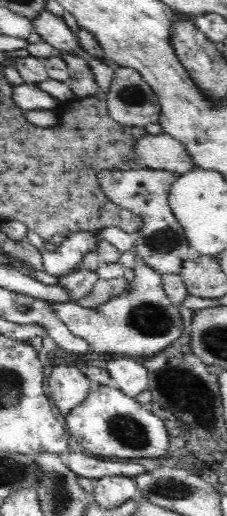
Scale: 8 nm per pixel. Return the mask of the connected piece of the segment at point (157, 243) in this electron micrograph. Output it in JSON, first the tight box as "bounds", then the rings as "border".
{"bounds":[100,168,192,274],"border":[[[148,168],[100,172],[100,186],[103,187],[103,192],[116,204],[132,209],[144,217],[144,226],[134,237],[135,250],[137,257],[146,261],[159,274],[180,273],[184,260],[192,254],[185,232],[168,202],[172,183],[177,176],[165,170]]]}

